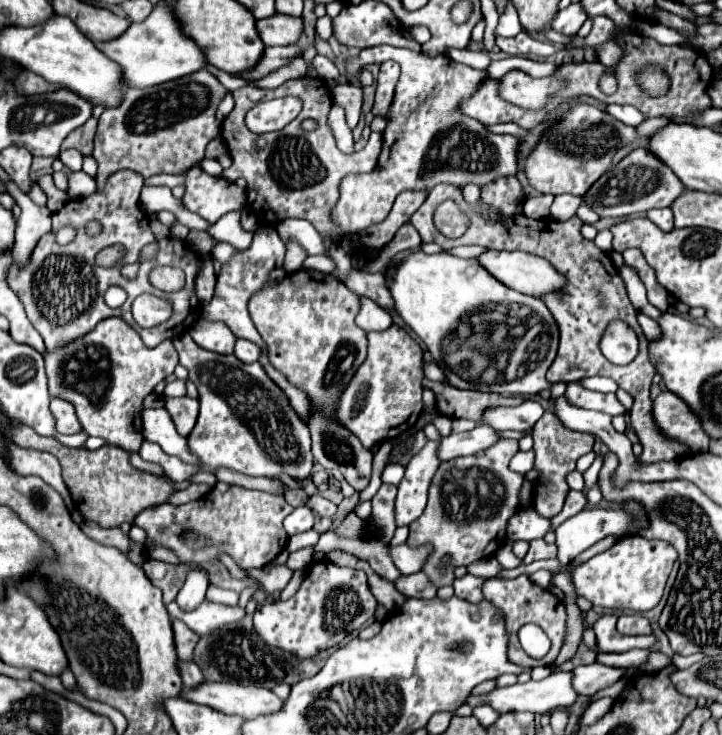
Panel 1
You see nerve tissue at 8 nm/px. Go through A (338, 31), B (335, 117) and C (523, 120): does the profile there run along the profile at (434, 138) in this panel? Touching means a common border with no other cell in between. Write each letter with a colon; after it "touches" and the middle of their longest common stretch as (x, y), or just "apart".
A: touches (398, 47)
B: apart
C: touches (465, 99)

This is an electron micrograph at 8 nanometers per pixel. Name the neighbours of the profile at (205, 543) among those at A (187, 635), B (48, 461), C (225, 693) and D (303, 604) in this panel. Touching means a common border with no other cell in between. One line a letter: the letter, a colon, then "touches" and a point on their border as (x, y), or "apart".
A: apart
B: apart
C: apart
D: apart

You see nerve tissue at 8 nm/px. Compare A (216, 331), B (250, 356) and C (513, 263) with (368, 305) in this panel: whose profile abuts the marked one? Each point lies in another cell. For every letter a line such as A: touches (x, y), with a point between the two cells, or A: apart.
A: apart
B: apart
C: apart

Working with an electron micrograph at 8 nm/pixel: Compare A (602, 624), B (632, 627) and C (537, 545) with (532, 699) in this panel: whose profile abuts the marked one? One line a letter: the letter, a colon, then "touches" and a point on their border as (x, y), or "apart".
A: apart
B: apart
C: apart

